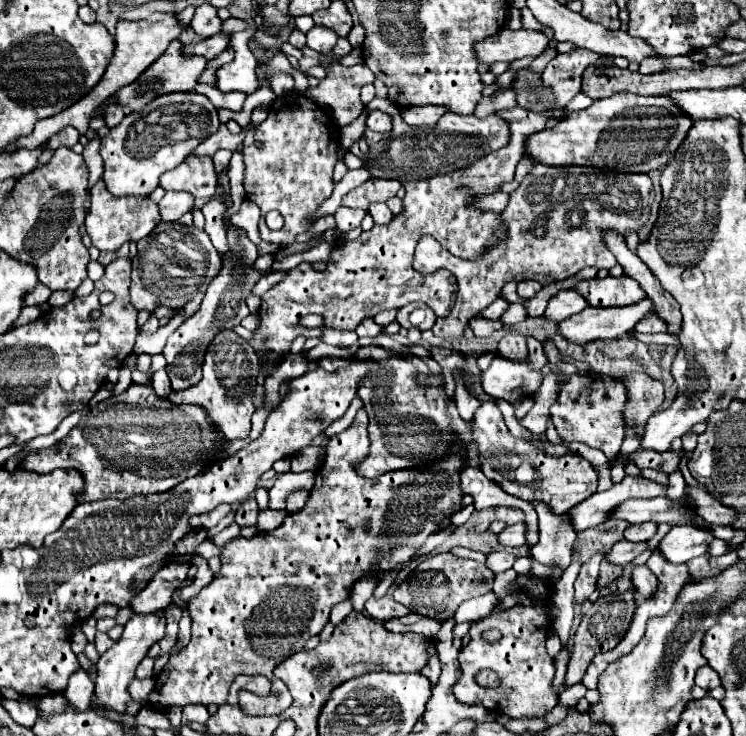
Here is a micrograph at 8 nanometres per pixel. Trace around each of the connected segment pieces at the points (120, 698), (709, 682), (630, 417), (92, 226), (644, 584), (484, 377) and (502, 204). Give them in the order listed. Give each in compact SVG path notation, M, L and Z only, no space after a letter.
M146 613L146 615L132 615L130 621L124 625L124 633L120 641L116 641L98 661L98 677L96 677L96 697L104 703L108 709L116 709L118 713L126 711L126 701L132 697L128 695L126 687L134 679L134 671L138 663L146 657L148 649L158 643L164 637L164 627L166 627L166 617L158 617L156 613Z
M704 665L702 671L696 673L696 685L702 687L702 689L706 689L706 691L710 691L710 689L714 689L714 687L720 685L720 679L718 679L716 671L712 671L708 665Z
M628 373L622 377L614 377L626 387L626 407L622 411L624 425L634 427L638 439L644 435L646 419L656 413L664 401L664 385L646 373Z
M98 181L92 187L92 209L86 215L86 231L92 237L92 245L98 247L100 251L118 251L124 243L130 241L140 241L146 235L150 235L150 231L160 223L160 213L158 213L158 205L152 203L148 197L144 199L116 199L106 187L104 181Z
M636 565L632 569L630 581L642 597L648 597L648 595L652 595L652 591L656 591L656 577L652 575L652 571L648 571L646 565Z
M494 357L490 367L480 373L480 385L492 399L516 401L532 395L542 383L540 371L532 371L530 363L508 363L508 359Z
M496 193L488 199L480 199L480 207L488 209L488 211L504 211L508 205L508 199L510 199L508 193Z

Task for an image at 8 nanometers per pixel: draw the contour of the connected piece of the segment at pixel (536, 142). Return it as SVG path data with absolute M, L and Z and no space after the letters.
M620 93L594 101L588 109L570 113L558 125L530 135L524 143L524 155L534 163L554 167L588 165L620 173L648 173L666 165L690 127L692 119L684 119L684 115L680 115L664 97Z

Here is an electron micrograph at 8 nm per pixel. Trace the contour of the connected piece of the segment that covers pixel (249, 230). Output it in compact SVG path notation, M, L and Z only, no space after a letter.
M245 199L237 212L228 209L223 215L223 221L232 221L234 225L243 228L248 238L255 245L258 245L262 241L258 230L260 215L261 212L259 207L255 203L252 203L252 201Z

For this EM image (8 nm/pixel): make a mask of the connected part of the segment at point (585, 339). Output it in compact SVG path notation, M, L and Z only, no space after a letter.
M642 299L640 303L628 305L628 307L614 307L614 309L598 309L598 307L586 307L584 311L564 319L560 323L558 333L576 345L586 345L596 339L618 339L624 333L630 333L638 319L648 315L648 311L654 311L654 305L650 299Z

